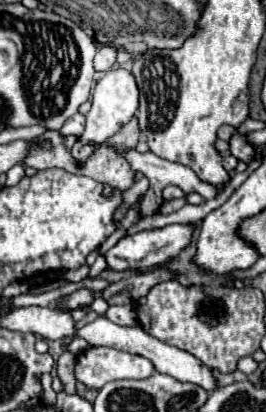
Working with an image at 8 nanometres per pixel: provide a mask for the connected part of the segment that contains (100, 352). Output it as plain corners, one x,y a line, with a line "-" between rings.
88,347
76,359
74,375
86,389
102,389
116,379
146,379
154,373
154,365
132,353
112,347

